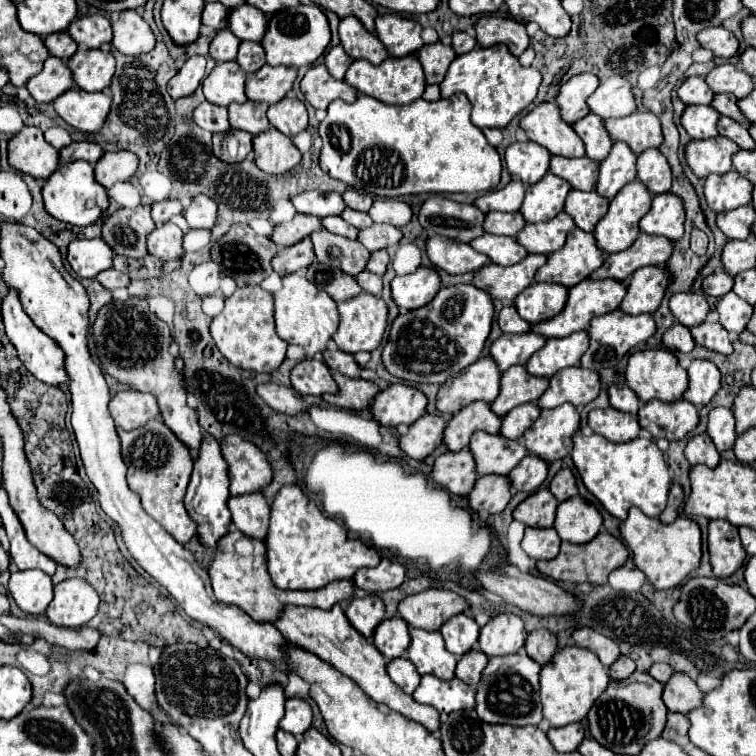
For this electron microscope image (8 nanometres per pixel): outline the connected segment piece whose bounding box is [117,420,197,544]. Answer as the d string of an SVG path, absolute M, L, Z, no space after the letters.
M151 420L147 426L125 432L117 430L121 438L121 454L127 464L127 484L139 494L143 510L155 518L179 544L187 544L197 534L197 522L191 520L185 510L183 498L189 482L189 472L193 466L191 450L177 440L171 428L161 420Z

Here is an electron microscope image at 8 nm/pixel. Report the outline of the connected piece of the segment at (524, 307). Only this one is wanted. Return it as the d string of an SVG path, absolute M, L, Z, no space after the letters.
M533 282L515 298L515 308L529 324L539 324L557 316L565 308L567 288L555 282Z

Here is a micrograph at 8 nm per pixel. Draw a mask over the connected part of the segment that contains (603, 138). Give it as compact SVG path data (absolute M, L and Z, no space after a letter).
M587 114L579 122L575 122L573 128L581 136L581 140L585 142L585 150L587 150L587 156L591 160L601 162L609 154L609 150L613 146L613 140L611 140L609 132L605 130L605 122L599 116Z

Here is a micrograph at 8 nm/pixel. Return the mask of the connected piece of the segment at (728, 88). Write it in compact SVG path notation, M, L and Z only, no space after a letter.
M721 64L715 66L709 76L705 78L707 84L711 86L713 92L731 92L737 98L745 98L753 92L755 84L753 80L747 76L747 72L743 72L741 68L733 66L733 64Z

